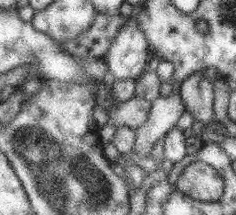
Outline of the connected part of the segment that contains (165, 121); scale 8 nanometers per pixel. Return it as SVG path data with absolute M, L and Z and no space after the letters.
M170 93L165 98L157 96L151 102L147 121L139 129L134 130L135 143L131 152L137 153L139 158L147 157L155 141L163 138L175 127L184 109L185 106L178 94Z

